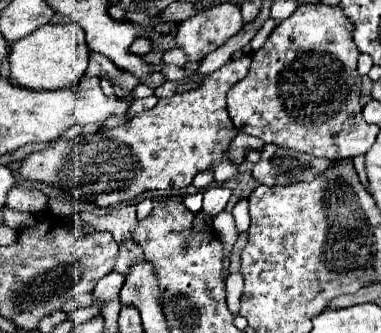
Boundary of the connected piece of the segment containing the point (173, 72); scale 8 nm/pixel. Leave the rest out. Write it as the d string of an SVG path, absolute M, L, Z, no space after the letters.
M164 66L160 72L164 74L164 80L168 80L168 82L176 82L176 80L182 80L184 76L188 76L188 72L184 72L184 68L178 68L178 66Z

